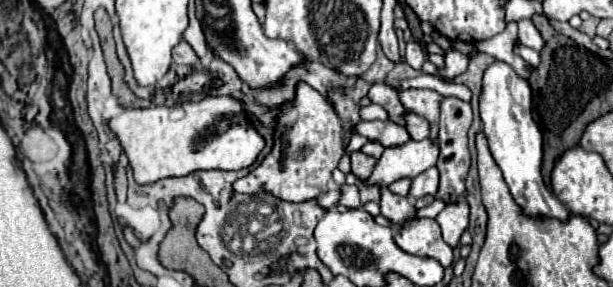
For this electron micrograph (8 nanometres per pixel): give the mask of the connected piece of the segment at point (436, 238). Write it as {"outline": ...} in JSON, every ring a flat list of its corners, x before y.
{"outline":[[418,218,404,224,398,232,394,232,394,242,400,250,406,250,412,256,434,258,444,268,452,264,452,248,444,242,436,220]]}

